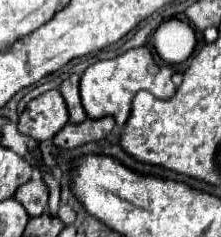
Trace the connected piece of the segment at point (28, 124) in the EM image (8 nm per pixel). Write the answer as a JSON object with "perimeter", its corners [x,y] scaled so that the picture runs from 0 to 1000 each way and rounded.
{"perimeter":[[[222,380],[113,447],[77,540],[95,565],[122,565],[167,599],[204,599],[231,591],[303,515],[312,489],[285,405],[267,380]]]}

